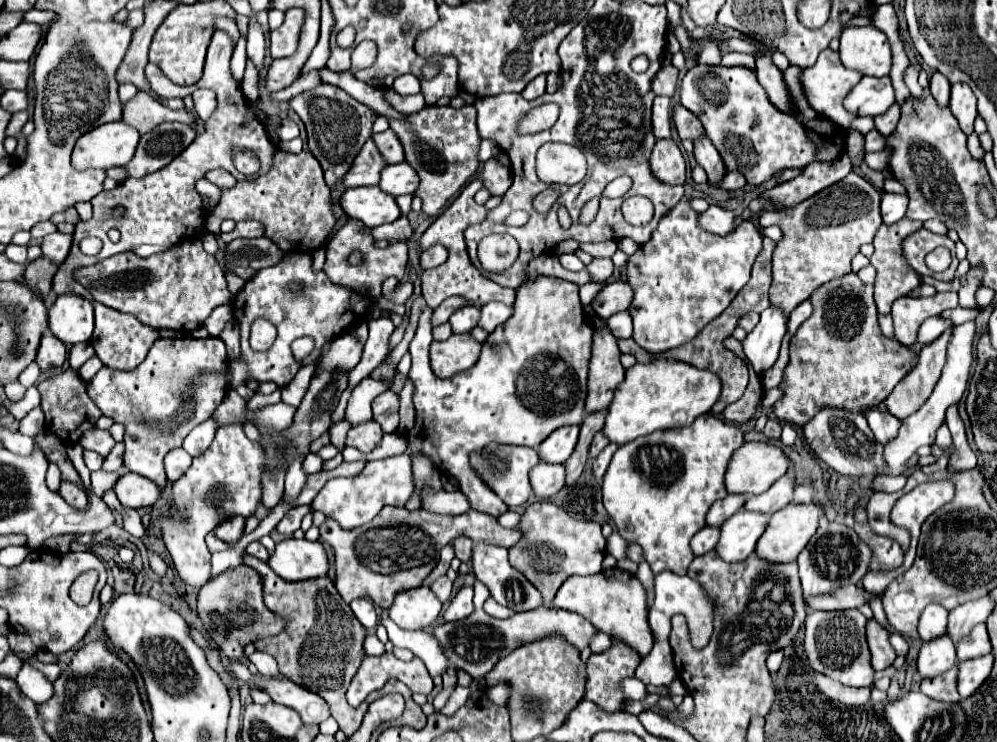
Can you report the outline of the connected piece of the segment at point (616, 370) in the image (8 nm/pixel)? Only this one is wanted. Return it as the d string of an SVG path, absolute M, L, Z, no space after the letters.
M608 325L594 327L590 375L588 375L588 413L606 409L614 397L616 387L624 381L624 367L620 365L620 349Z

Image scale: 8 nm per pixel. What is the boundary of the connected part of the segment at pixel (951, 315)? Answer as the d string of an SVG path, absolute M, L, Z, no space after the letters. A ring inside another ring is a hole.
M958 306L954 309L948 309L942 312L941 316L946 319L952 319L953 325L959 325L966 321L973 321L976 319L981 309L964 309Z

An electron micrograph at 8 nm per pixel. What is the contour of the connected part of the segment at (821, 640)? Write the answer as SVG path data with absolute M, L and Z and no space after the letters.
M812 611L806 617L806 637L804 637L804 651L810 667L814 671L820 671L834 681L840 681L842 685L848 687L870 687L874 669L870 667L870 655L868 655L868 645L866 645L866 617L856 611Z

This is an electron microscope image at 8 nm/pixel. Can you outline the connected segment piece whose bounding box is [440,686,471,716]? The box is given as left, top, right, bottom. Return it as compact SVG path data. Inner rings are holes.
M457 686L440 712L446 716L452 716L466 703L470 693L469 687Z

